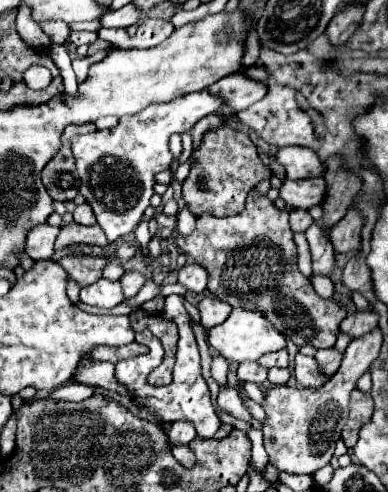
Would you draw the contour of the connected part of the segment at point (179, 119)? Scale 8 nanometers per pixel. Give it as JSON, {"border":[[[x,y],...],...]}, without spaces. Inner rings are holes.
{"border":[[[207,90],[185,94],[167,104],[153,104],[135,116],[123,116],[111,130],[97,130],[87,136],[75,136],[71,150],[81,176],[79,192],[91,204],[97,224],[103,228],[109,242],[127,236],[137,228],[149,206],[155,184],[155,174],[167,170],[173,162],[169,152],[169,136],[187,132],[203,116],[217,112],[223,102]]]}

